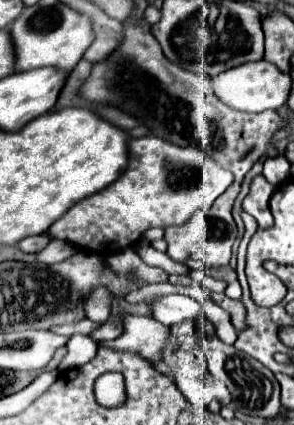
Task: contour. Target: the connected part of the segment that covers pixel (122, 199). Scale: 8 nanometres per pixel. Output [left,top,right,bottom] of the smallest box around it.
[47,136,233,250]

